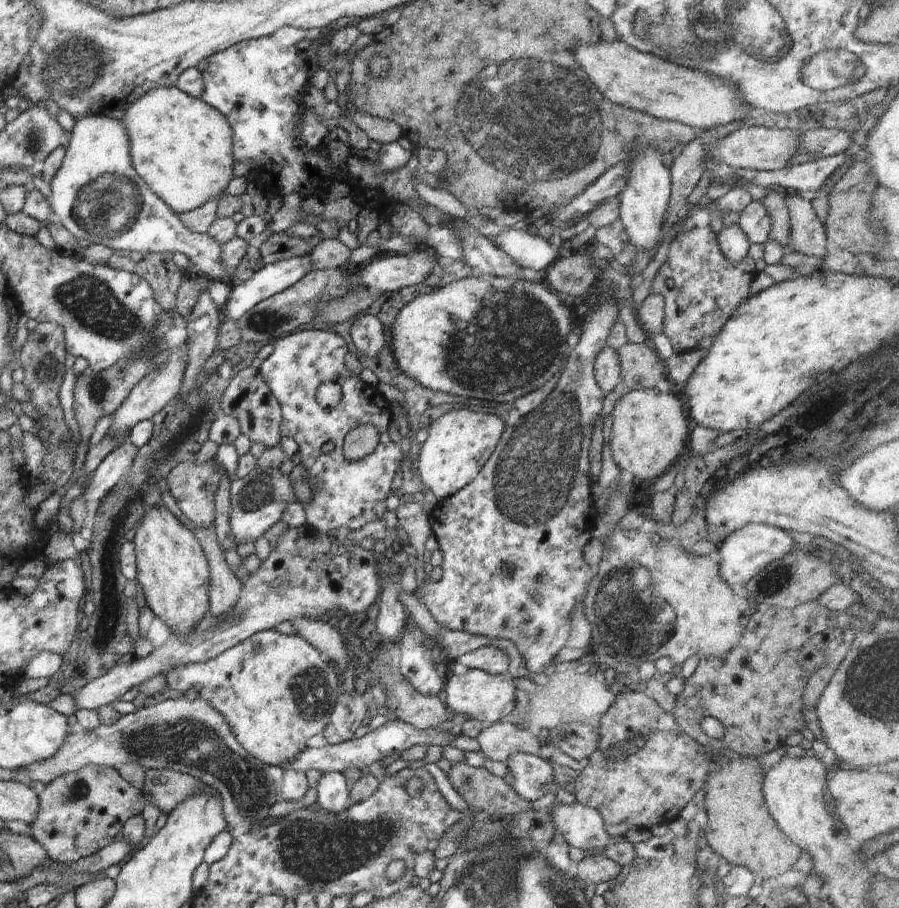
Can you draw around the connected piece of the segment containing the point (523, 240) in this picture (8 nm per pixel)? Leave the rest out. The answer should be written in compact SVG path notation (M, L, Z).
M508 227L508 230L504 228L502 233L492 238L494 245L521 267L549 270L553 263L559 262L558 249L540 235Z

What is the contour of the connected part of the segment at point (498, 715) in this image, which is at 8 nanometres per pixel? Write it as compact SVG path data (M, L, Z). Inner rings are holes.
M471 669L465 675L452 675L446 679L443 699L451 714L468 714L468 719L476 719L487 725L501 722L507 714L515 709L517 693L514 679L508 673L493 675L482 669Z

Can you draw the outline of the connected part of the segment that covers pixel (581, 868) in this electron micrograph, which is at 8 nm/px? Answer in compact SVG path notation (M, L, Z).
M606 855L584 857L577 865L577 882L580 884L600 884L609 882L622 872L622 865L610 860Z

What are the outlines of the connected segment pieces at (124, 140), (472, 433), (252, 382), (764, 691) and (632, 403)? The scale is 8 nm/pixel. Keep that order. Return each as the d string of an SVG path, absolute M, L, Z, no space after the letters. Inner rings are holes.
M89 114L84 115L82 118L76 119L75 124L71 130L70 143L65 150L65 157L63 158L60 168L56 171L56 174L48 180L50 188L52 189L52 197L50 200L51 209L55 216L55 220L60 221L64 228L75 236L78 240L88 240L91 243L100 243L105 247L110 247L115 252L136 251L139 253L161 253L162 251L170 251L171 253L183 252L188 256L192 262L192 268L197 270L202 277L205 277L208 281L225 281L234 284L235 279L233 272L223 263L222 258L222 244L220 244L214 237L208 234L202 234L188 230L187 226L178 218L178 215L161 199L156 196L150 190L150 187L146 184L146 181L134 170L132 164L132 157L130 152L130 141L128 138L127 130L125 126L118 119L108 117L106 114Z
M453 410L443 414L429 426L428 437L415 458L415 476L437 499L448 498L476 478L505 428L504 420L496 414L472 410Z
M246 367L232 378L221 400L221 413L236 417L241 426L241 434L248 436L252 442L260 442L266 448L272 448L281 442L281 408L258 369Z
M817 600L800 603L791 609L758 608L751 614L748 624L742 630L740 640L731 651L700 659L695 672L685 679L684 689L677 696L677 708L672 714L678 726L703 747L730 748L741 756L759 757L780 745L787 744L787 738L792 732L802 731L805 728L802 715L803 692L808 678L799 661L799 652L807 640L836 626L837 618L838 612L823 607ZM689 696L700 697L701 707L698 710L682 707L682 702ZM708 716L713 716L724 726L724 740L715 740L703 733L700 723Z
M636 389L626 393L614 404L611 412L612 432L609 442L618 468L638 484L655 481L668 472L687 450L689 428L682 404L676 395L656 389Z

